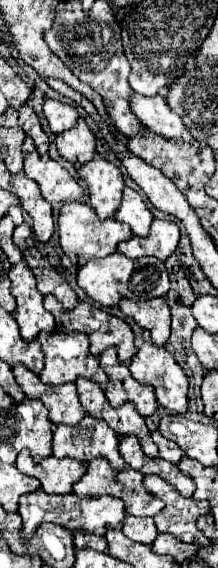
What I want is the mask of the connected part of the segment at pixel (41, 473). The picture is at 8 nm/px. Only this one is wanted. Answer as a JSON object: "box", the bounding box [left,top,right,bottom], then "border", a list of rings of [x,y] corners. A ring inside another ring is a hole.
{"box":[16,449,86,495],"border":[[[22,449],[16,459],[16,467],[30,475],[36,477],[42,483],[42,489],[48,493],[64,495],[72,493],[72,485],[86,473],[86,467],[78,459],[68,459],[68,457],[44,457],[40,461],[34,461],[30,451]]]}

